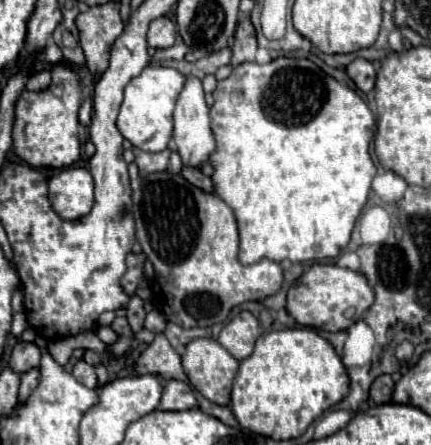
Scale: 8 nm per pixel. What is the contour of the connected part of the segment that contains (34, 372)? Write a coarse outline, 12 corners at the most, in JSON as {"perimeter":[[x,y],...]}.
{"perimeter":[[31,369],[21,375],[19,403],[27,397],[39,383],[39,369]]}

